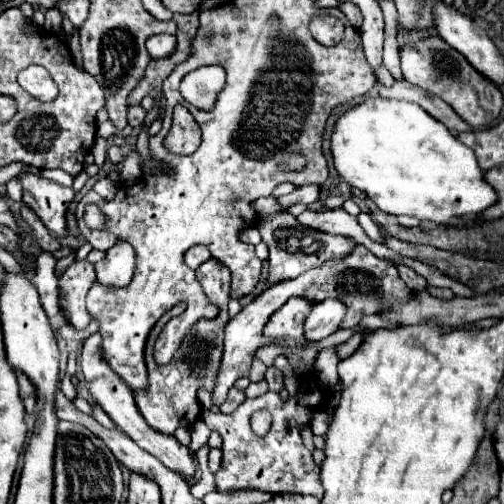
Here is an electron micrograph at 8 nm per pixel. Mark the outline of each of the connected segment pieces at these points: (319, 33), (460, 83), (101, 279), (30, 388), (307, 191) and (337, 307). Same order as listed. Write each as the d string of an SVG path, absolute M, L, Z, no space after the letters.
M312 17L310 21L312 37L322 45L336 45L344 35L344 25L336 17Z
M430 37L424 43L418 43L416 49L404 47L400 51L400 61L406 81L442 97L472 127L490 125L492 115L494 119L500 115L502 109L500 89L494 83L490 83L486 77L482 77L476 69L472 69L466 57L456 53L456 49L452 49L450 45L446 45L446 41L438 37Z
M118 241L106 251L106 257L96 263L96 281L110 289L130 285L134 273L134 249L126 241Z
M18 371L18 383L20 383L20 395L24 401L24 407L30 413L36 409L36 401L38 401L38 395L34 393L34 385L30 385L30 379L22 371Z
M306 185L306 187L296 189L296 191L290 193L290 195L280 197L278 201L280 201L282 205L296 205L296 203L306 203L306 205L310 205L310 203L314 203L314 201L320 199L320 189L322 189L320 185Z
M326 299L322 303L316 303L304 321L306 339L320 341L332 335L338 329L344 315L346 315L346 307L338 299Z

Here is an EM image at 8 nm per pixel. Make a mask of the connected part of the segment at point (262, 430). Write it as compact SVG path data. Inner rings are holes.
M256 411L250 419L250 425L252 425L252 431L263 438L269 431L272 423L272 417L268 411Z

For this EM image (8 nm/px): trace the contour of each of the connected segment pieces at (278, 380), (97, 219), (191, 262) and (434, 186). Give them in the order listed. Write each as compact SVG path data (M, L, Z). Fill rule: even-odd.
M268 367L268 371L266 371L266 381L268 381L268 385L270 385L270 391L282 391L282 387L284 387L284 375L276 369L276 367Z
M90 205L90 207L86 207L86 217L84 217L84 221L90 225L90 227L94 227L94 229L100 229L102 225L106 225L106 221L104 221L104 217L100 215L100 211L98 211L98 207L94 207L94 205Z
M202 245L190 249L190 251L184 255L185 263L190 269L198 269L198 267L200 267L204 261L208 261L208 259L210 259L210 251L204 249Z
M368 99L366 103L346 111L332 133L332 155L338 173L356 189L362 189L384 213L408 215L420 221L432 221L444 227L466 229L478 223L484 209L498 201L494 189L486 183L474 151L460 143L438 119L408 101L396 99Z

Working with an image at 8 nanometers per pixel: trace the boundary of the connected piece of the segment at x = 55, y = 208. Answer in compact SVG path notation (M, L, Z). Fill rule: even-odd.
M34 173L22 175L22 187L22 201L40 217L48 231L56 237L66 237L66 211L74 199L74 191Z

